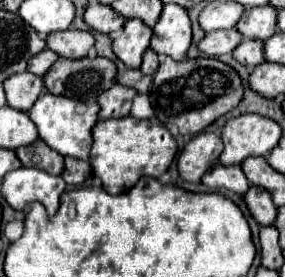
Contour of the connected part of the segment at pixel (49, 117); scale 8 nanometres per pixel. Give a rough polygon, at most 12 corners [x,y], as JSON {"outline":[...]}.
{"outline":[[44,93],[28,111],[62,157],[88,161],[96,101]]}

